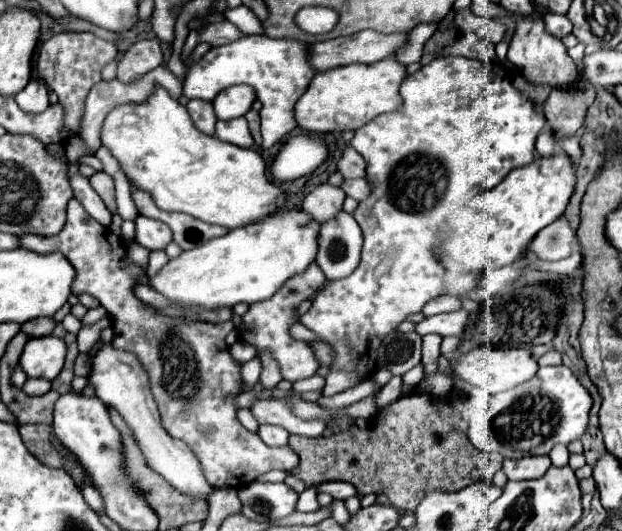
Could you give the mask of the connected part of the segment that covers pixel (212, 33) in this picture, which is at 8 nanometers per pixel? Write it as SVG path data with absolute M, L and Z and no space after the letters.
M229 21L209 23L207 29L201 29L201 31L189 31L189 37L181 49L181 61L187 59L189 53L193 51L193 47L197 47L197 43L201 43L201 41L207 41L211 45L223 45L223 43L237 41L237 37L241 39L243 33Z

